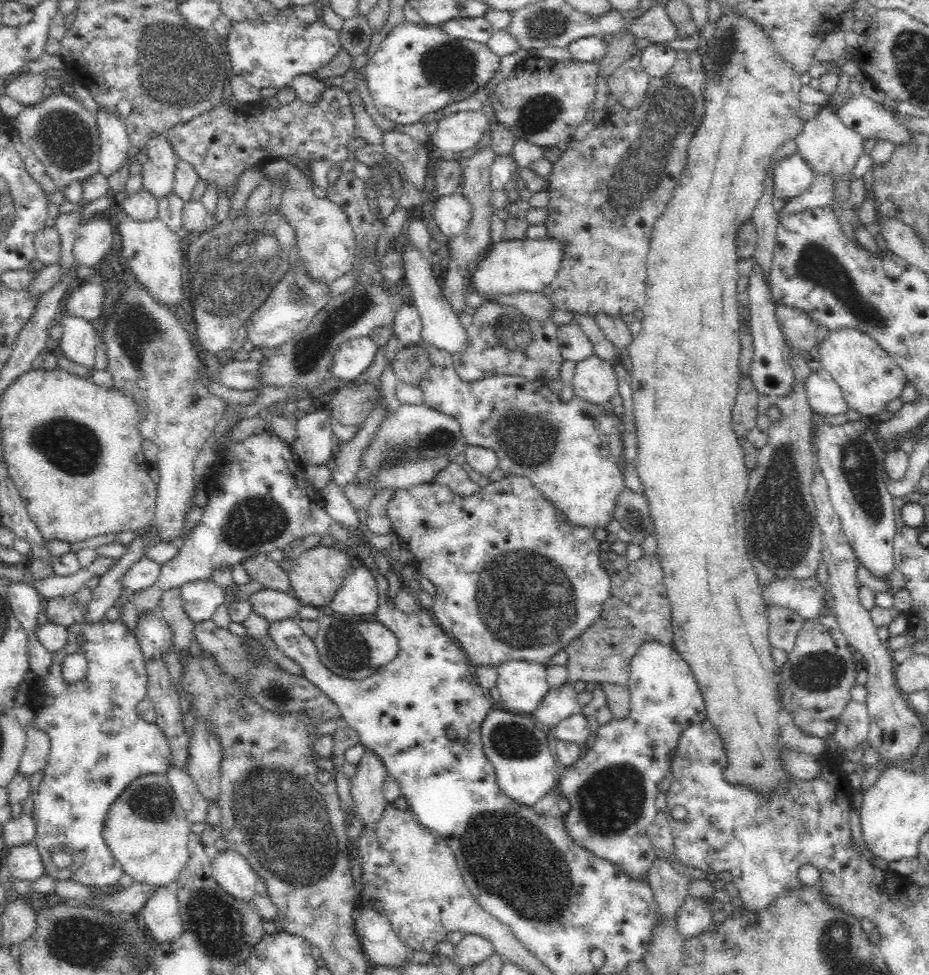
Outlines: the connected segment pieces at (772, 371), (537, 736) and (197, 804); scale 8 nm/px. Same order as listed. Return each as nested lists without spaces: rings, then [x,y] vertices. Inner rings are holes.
[[[754,263],[749,276],[747,295],[750,307],[750,322],[753,336],[754,356],[749,368],[749,376],[752,379],[754,388],[758,394],[768,394],[769,397],[781,397],[791,391],[791,384],[794,380],[792,365],[790,364],[789,349],[784,340],[780,325],[775,314],[774,301],[766,277],[762,273],[762,267]]]
[[[493,707],[480,726],[480,738],[486,759],[494,765],[496,782],[511,800],[532,806],[553,790],[563,766],[553,752],[551,736],[529,714]]]
[[[172,764],[165,775],[190,824],[206,822],[209,801],[199,793],[186,769]]]

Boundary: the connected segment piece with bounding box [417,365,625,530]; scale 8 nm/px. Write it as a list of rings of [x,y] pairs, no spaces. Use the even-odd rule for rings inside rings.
[[[432,365],[422,375],[417,387],[422,391],[423,403],[430,408],[439,410],[452,418],[455,418],[460,423],[462,442],[468,445],[481,446],[493,450],[498,457],[498,468],[503,470],[506,475],[525,476],[530,482],[545,496],[545,499],[550,502],[551,506],[556,509],[558,517],[570,525],[576,527],[585,527],[586,529],[595,530],[597,528],[605,529],[609,523],[614,519],[614,508],[618,493],[624,488],[625,480],[622,470],[619,469],[617,462],[623,452],[622,441],[622,421],[620,417],[611,416],[609,408],[612,405],[608,402],[604,405],[596,405],[591,402],[585,401],[580,397],[574,395],[571,400],[562,401],[558,394],[552,393],[548,389],[548,385],[542,384],[541,381],[530,382],[521,376],[513,374],[487,376],[474,382],[466,382],[458,376],[455,366],[440,367]]]

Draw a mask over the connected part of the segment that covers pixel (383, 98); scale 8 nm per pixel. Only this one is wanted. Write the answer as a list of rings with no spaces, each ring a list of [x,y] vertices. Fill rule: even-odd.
[[[397,24],[380,42],[380,48],[372,54],[364,67],[364,79],[374,101],[374,107],[382,117],[398,124],[414,124],[426,114],[437,112],[454,102],[466,100],[487,84],[500,72],[501,58],[490,51],[487,44],[470,40],[459,40],[443,32],[438,25]]]

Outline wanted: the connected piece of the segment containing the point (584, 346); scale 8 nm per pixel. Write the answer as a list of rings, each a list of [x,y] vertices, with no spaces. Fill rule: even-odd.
[[[578,324],[557,325],[556,332],[561,355],[566,360],[573,360],[577,363],[595,354],[592,342]]]

